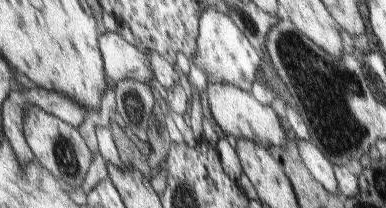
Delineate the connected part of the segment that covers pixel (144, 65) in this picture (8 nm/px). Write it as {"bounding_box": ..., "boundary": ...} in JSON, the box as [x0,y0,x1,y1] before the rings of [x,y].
{"bounding_box":[103,33,153,89],"boundary":[[[103,33],[103,60],[106,60],[107,80],[115,89],[121,80],[138,80],[148,83],[153,75],[144,50],[131,45],[119,33]]]}

